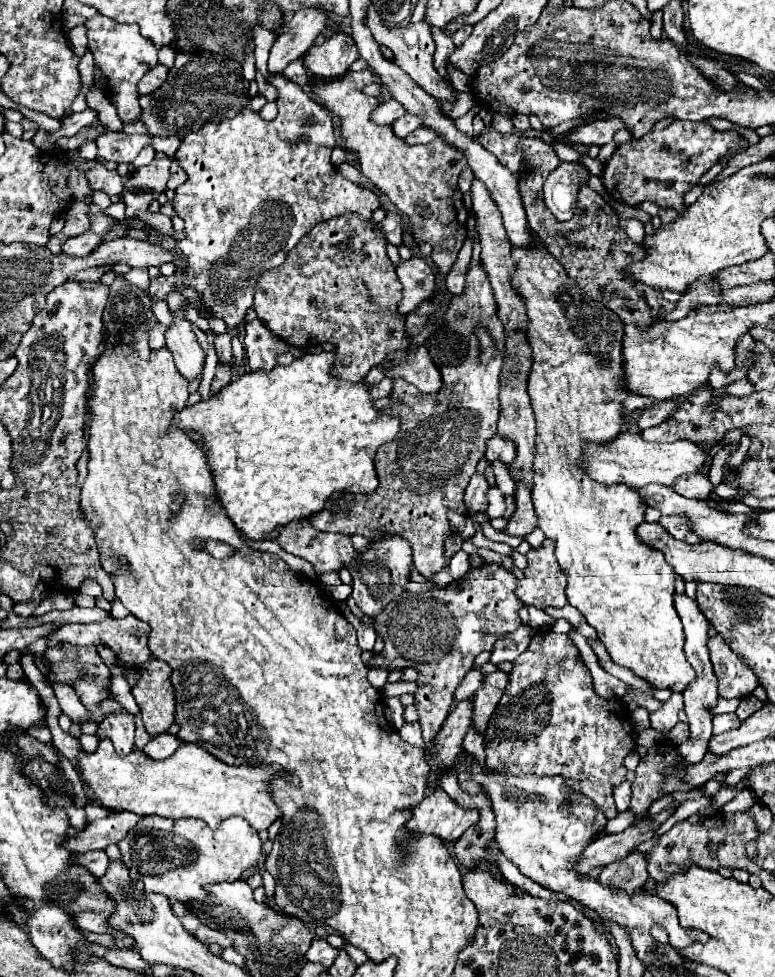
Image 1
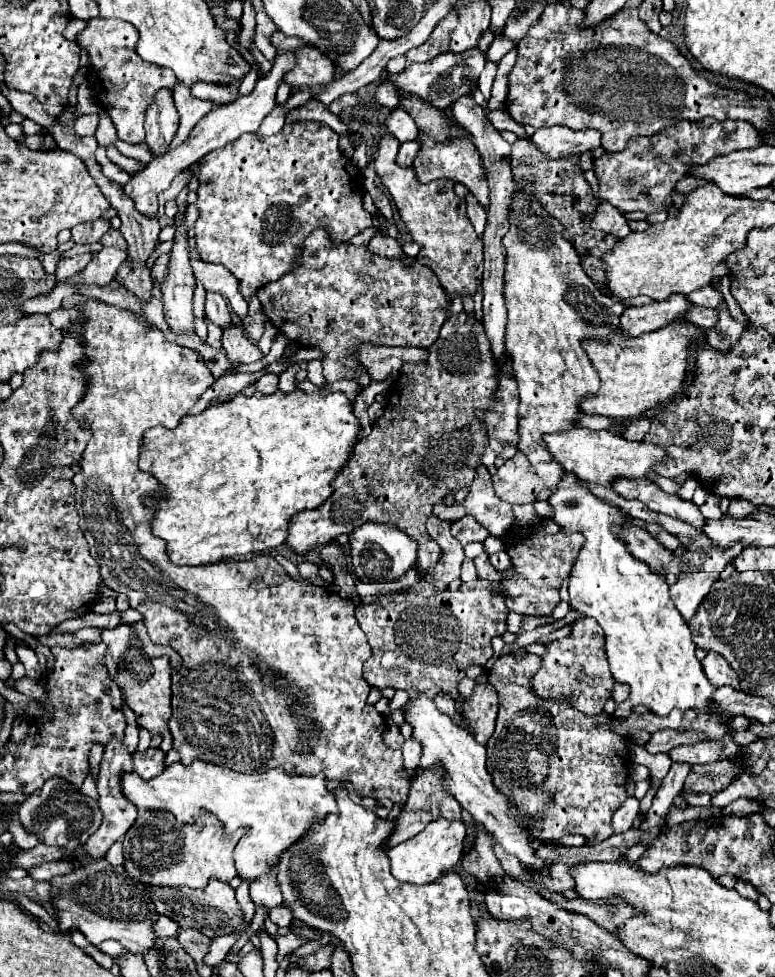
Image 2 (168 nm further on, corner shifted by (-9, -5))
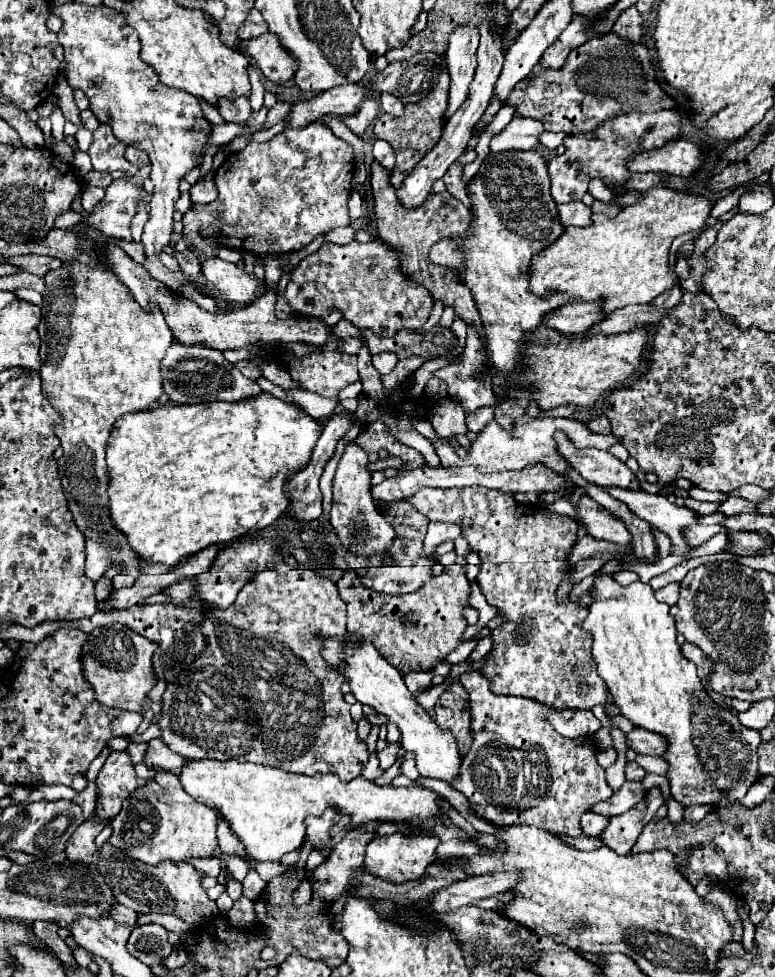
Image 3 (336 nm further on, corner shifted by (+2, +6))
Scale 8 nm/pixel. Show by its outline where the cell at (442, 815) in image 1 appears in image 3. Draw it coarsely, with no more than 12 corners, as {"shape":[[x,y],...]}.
{"shape":[[374,838],[362,868],[392,884],[424,874],[440,840]]}

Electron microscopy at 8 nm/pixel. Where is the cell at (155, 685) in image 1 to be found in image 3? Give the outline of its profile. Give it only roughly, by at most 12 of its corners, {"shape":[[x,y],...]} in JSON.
{"shape":[[120,622],[82,646],[100,704],[142,712],[156,644]]}

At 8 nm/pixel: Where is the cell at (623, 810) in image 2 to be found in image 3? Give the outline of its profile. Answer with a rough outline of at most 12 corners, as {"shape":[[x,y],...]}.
{"shape":[[584,812],[582,834],[598,836],[608,822],[606,816]]}

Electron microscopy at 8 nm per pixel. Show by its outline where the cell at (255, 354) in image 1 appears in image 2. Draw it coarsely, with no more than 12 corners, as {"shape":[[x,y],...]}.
{"shape":[[263,373],[255,383],[261,393],[277,389],[279,377],[275,373]]}

